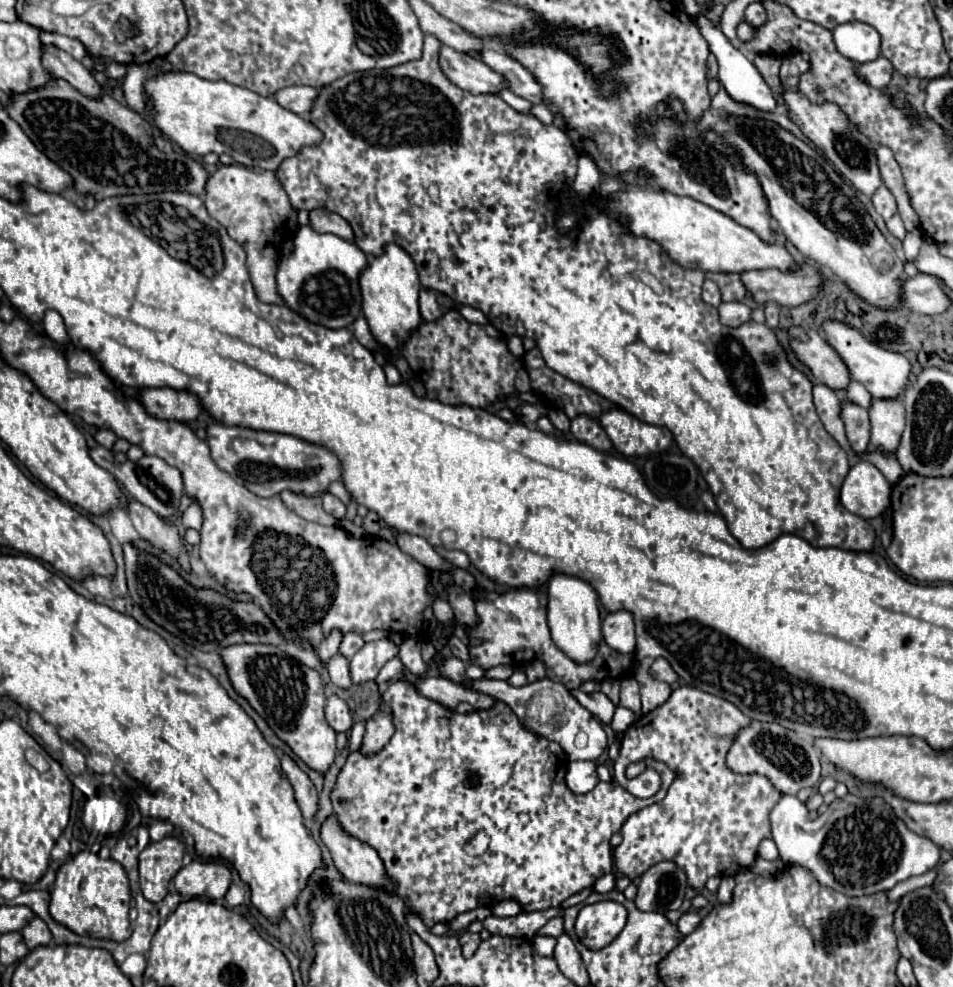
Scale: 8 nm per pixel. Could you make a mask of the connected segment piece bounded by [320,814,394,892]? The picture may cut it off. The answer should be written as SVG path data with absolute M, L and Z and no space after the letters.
M330 814L320 826L320 838L332 854L332 860L346 880L384 886L394 892L394 886L384 878L384 864L380 856L368 844L362 844L354 836L346 836L344 828L338 824L338 816Z

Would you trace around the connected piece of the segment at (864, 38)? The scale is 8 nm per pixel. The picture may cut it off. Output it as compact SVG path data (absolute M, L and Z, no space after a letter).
M846 22L836 26L834 44L838 52L856 64L872 62L880 56L880 34L862 22Z

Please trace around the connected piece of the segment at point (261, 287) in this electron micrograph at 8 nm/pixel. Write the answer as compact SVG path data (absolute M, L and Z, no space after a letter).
M242 164L220 166L208 176L204 204L210 216L214 216L214 220L218 220L228 230L228 234L246 250L246 266L258 298L266 304L284 304L276 290L280 244L292 240L298 230L298 220L296 210L292 208L274 172L254 172Z

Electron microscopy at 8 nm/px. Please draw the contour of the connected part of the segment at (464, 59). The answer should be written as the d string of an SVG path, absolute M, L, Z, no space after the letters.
M440 48L440 66L444 74L462 90L470 94L500 94L508 88L506 78L500 72L494 72L482 60L466 56L466 52L456 52L454 48Z

